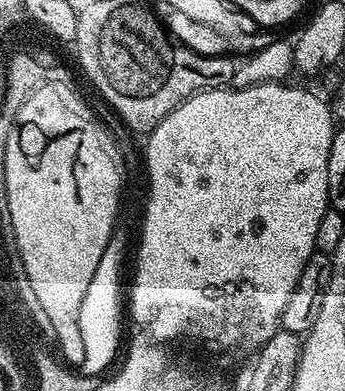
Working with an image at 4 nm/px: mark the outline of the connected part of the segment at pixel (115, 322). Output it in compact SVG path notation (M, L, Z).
M122 231L111 234L111 242L93 271L93 283L85 291L85 303L81 303L81 336L85 338L85 359L81 369L87 375L102 374L102 369L112 368L111 360L119 349L119 268L123 265L123 252L127 249L127 237Z

